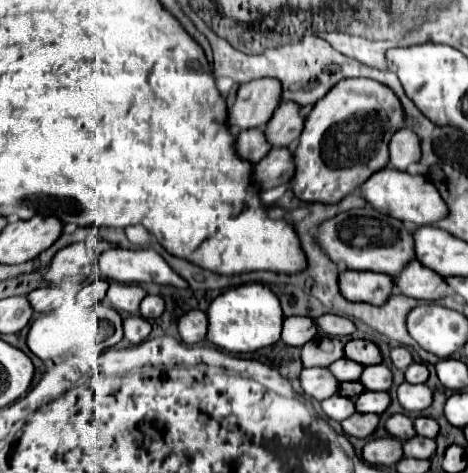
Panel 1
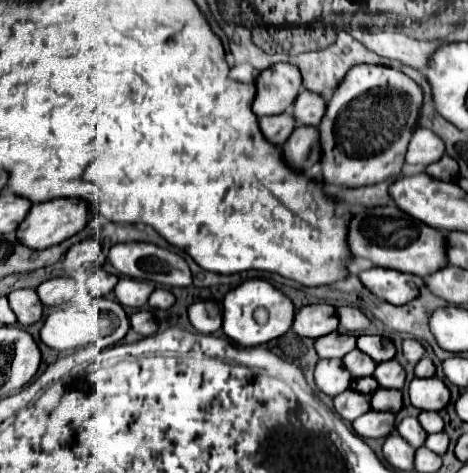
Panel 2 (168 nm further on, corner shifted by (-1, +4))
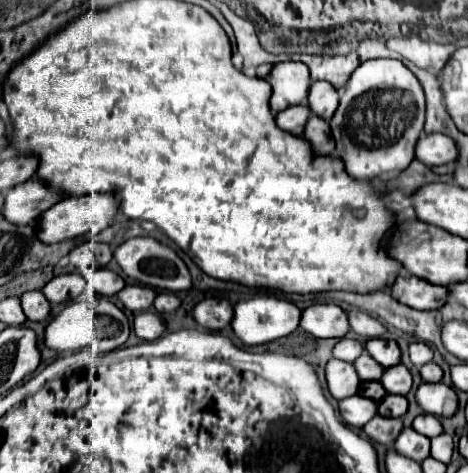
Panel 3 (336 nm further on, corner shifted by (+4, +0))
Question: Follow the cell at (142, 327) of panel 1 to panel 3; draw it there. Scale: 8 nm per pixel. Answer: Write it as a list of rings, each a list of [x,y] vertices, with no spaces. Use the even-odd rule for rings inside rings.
[[[145,311],[145,313],[137,313],[135,321],[133,321],[133,331],[139,339],[145,341],[153,341],[157,337],[163,335],[165,325],[161,321],[161,317],[155,311]]]

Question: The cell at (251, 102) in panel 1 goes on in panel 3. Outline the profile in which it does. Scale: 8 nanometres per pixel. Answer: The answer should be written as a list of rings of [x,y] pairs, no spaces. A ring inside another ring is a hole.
[[[287,61],[287,63],[277,63],[271,73],[271,111],[279,113],[287,107],[299,105],[307,99],[309,93],[309,69],[305,63],[299,61]]]

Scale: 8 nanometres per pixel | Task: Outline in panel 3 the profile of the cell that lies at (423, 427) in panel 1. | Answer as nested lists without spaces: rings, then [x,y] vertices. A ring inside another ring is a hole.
[[[419,415],[419,417],[415,417],[415,421],[413,421],[413,429],[415,429],[417,433],[429,437],[429,439],[441,435],[441,431],[443,431],[439,419],[433,417],[433,415]]]

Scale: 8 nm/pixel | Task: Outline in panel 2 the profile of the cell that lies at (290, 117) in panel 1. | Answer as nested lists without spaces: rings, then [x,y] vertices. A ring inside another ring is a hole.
[[[302,91],[292,105],[292,115],[296,117],[298,125],[318,125],[326,113],[326,101],[322,95],[314,91]]]

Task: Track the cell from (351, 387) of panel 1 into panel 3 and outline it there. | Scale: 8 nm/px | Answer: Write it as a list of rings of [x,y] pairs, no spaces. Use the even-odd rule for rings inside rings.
[[[363,381],[361,387],[359,387],[359,393],[363,397],[373,399],[373,401],[381,401],[387,395],[387,391],[383,389],[383,385],[379,381]]]

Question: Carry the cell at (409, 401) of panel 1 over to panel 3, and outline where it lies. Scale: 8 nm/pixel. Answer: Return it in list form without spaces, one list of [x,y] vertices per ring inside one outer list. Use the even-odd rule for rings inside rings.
[[[421,383],[417,387],[415,401],[425,413],[441,417],[445,399],[449,397],[449,393],[451,393],[451,387],[447,387],[445,383]]]

